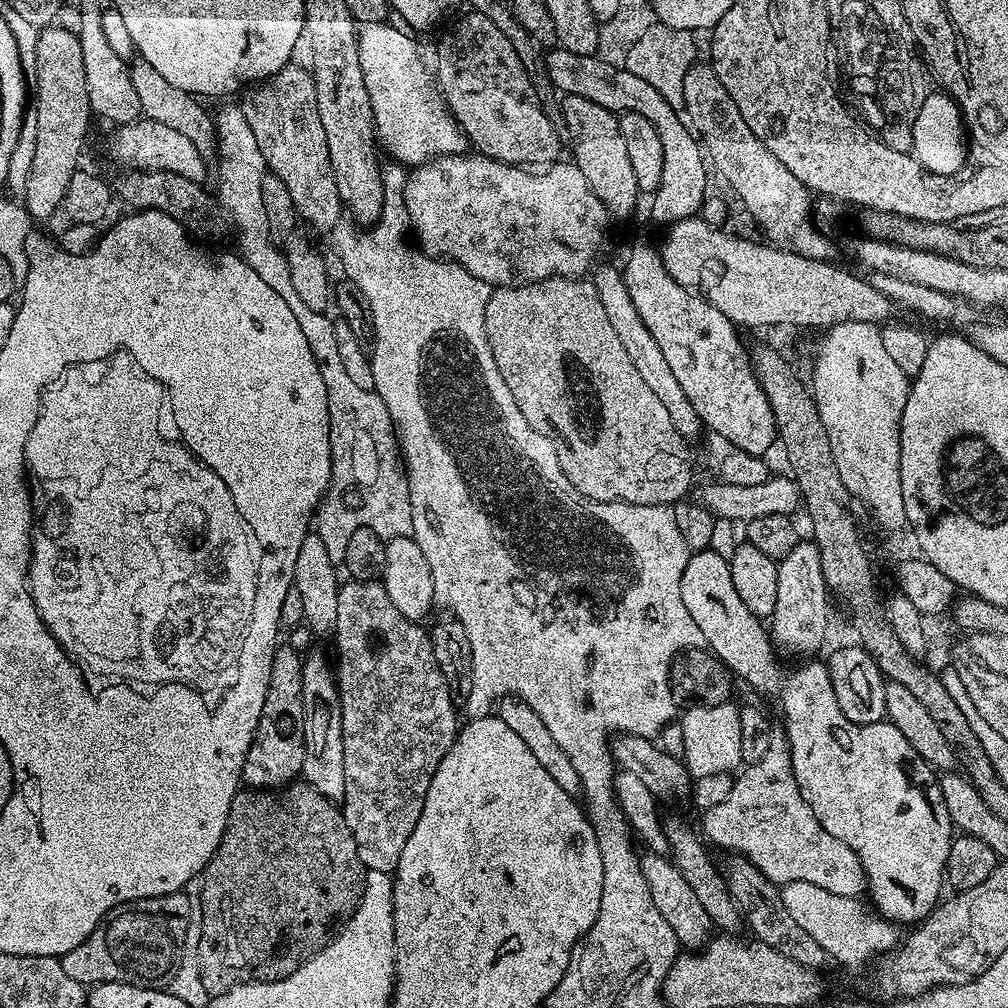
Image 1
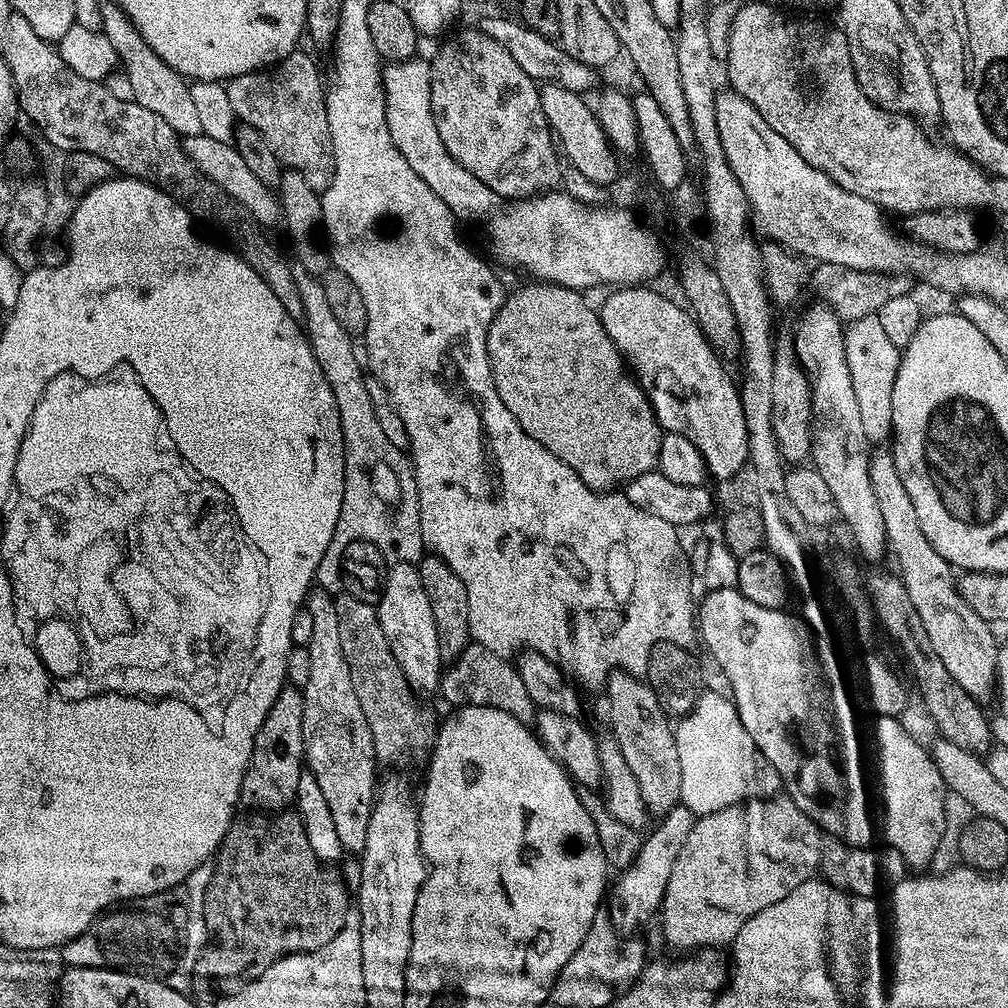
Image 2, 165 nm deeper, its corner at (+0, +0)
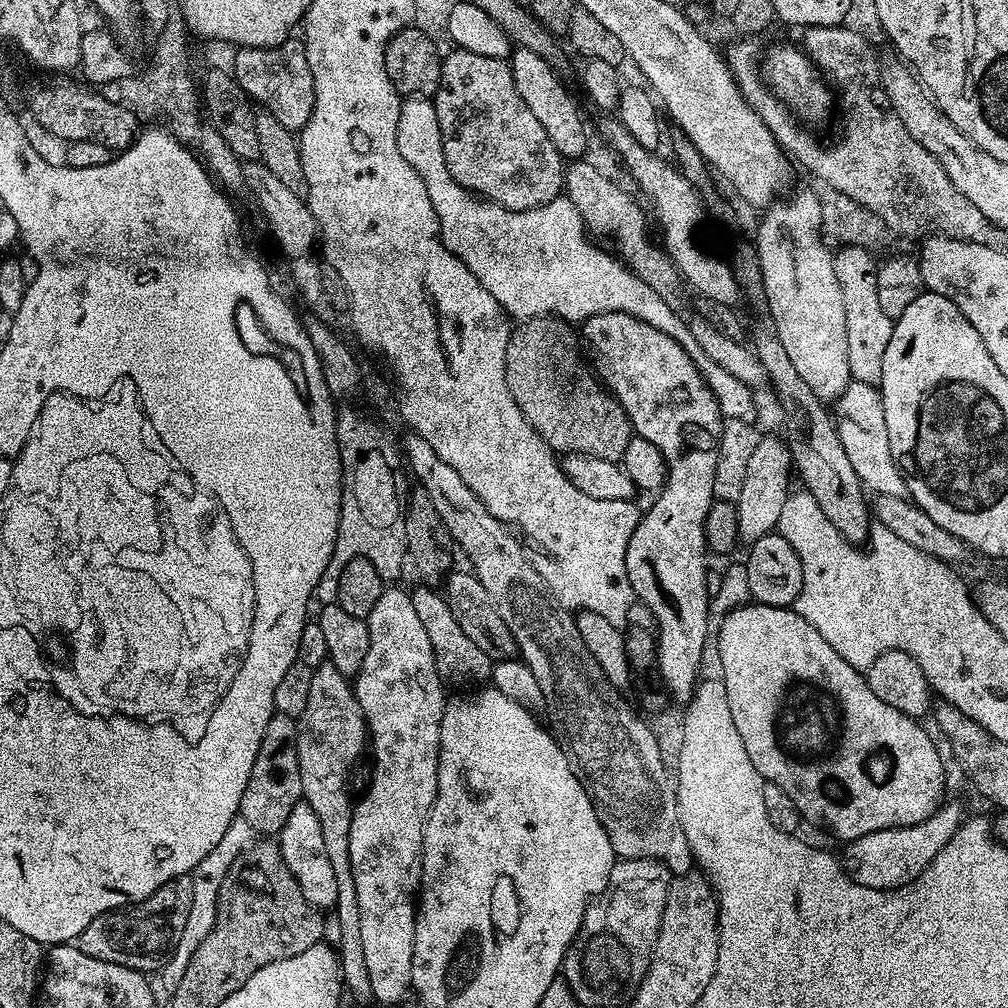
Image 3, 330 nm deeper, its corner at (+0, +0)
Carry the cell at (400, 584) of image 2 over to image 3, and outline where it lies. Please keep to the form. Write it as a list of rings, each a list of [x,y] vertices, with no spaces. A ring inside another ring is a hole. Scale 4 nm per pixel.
[[[400,586],[385,587],[382,598],[374,602],[374,610],[366,617],[368,633],[370,634],[370,650],[362,662],[360,672],[354,678],[354,687],[358,706],[364,715],[364,722],[368,726],[370,737],[370,756],[376,759],[376,765],[372,768],[372,781],[368,784],[368,793],[355,801],[350,822],[350,870],[354,874],[354,890],[358,890],[358,918],[362,918],[362,954],[366,958],[366,970],[370,970],[370,986],[373,999],[378,1003],[394,1004],[400,1001],[411,989],[412,982],[412,955],[414,954],[414,926],[416,925],[416,909],[418,907],[417,893],[420,891],[420,871],[422,870],[421,854],[424,852],[424,827],[428,821],[428,815],[432,809],[432,803],[436,797],[438,786],[438,758],[440,757],[440,727],[442,726],[442,714],[446,703],[445,685],[436,673],[434,662],[434,650],[430,646],[430,638],[422,627],[422,618],[418,618],[414,610],[411,591],[396,588]]]

